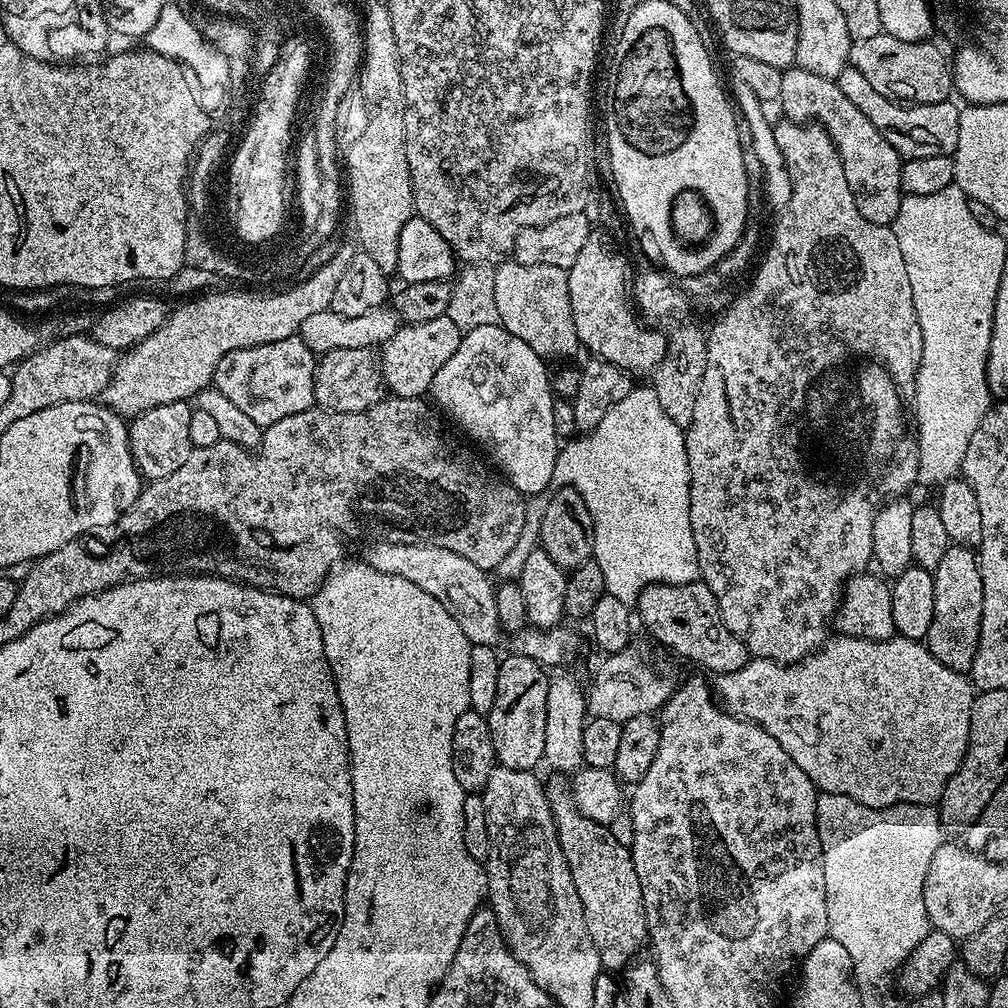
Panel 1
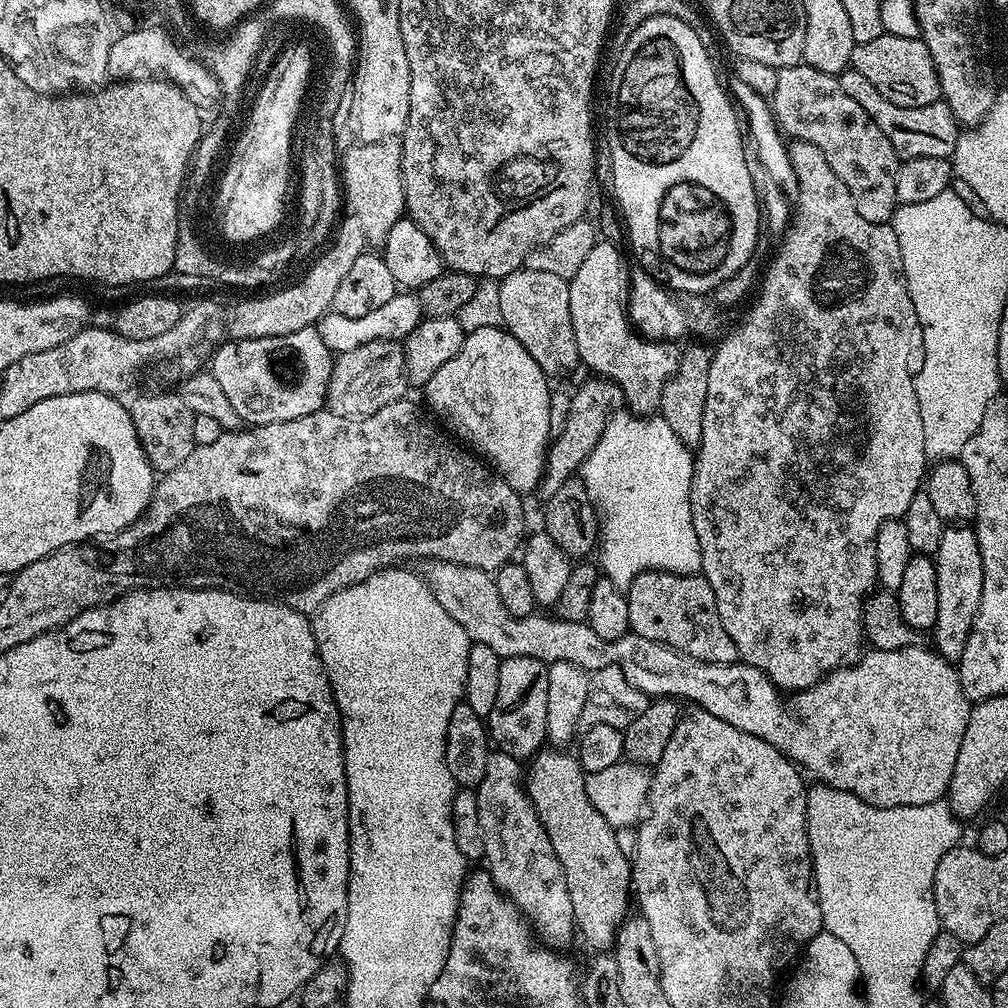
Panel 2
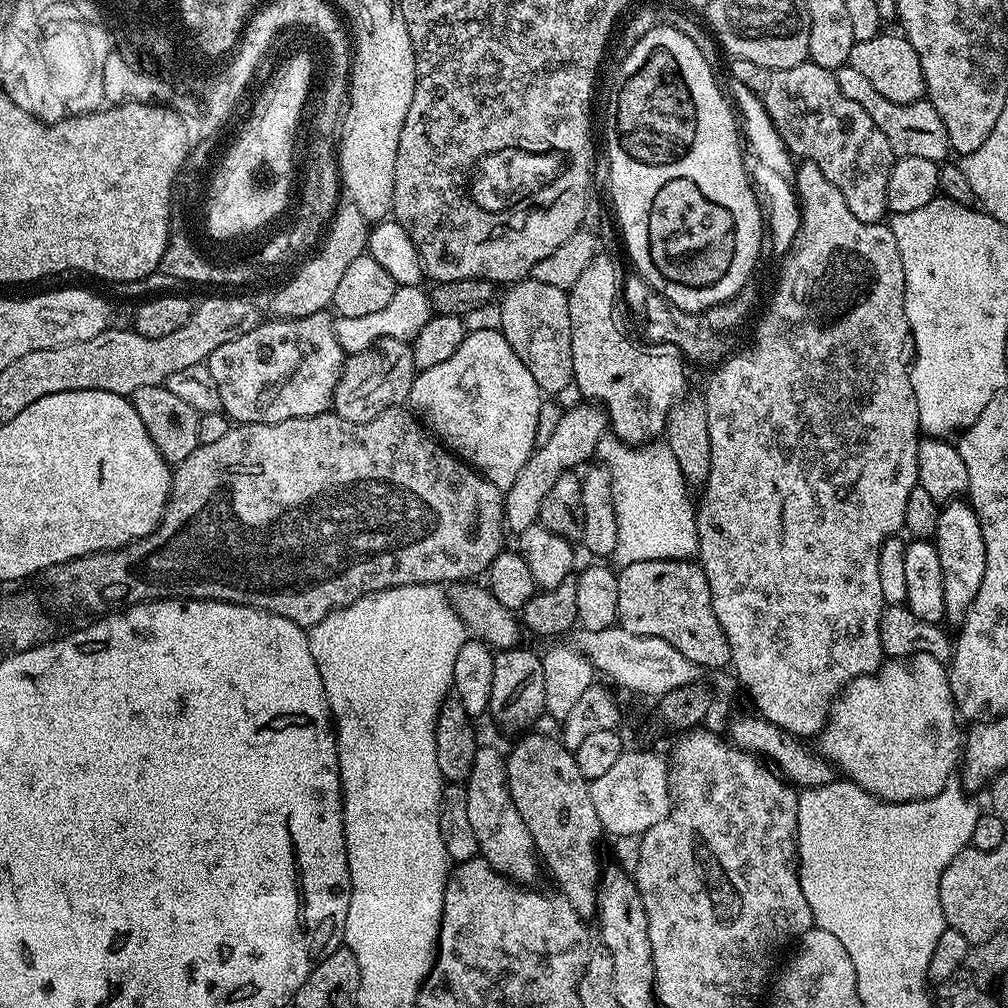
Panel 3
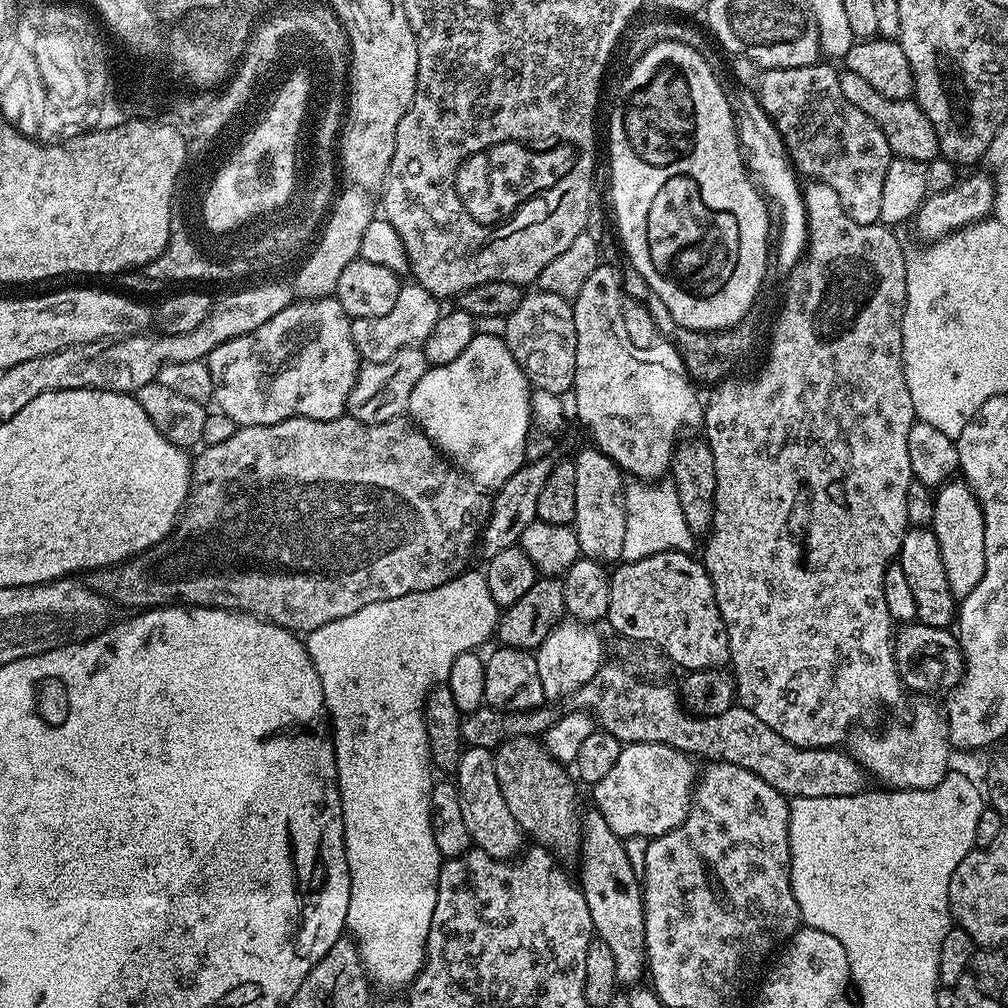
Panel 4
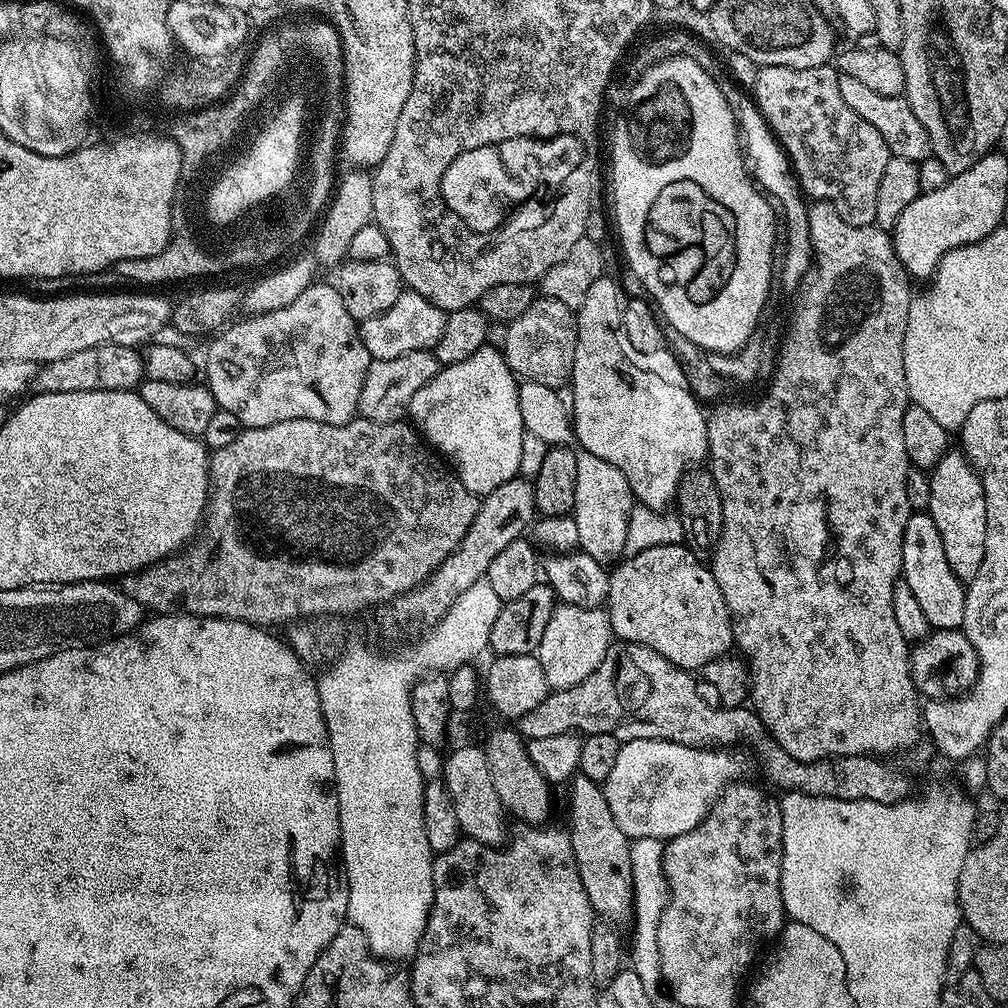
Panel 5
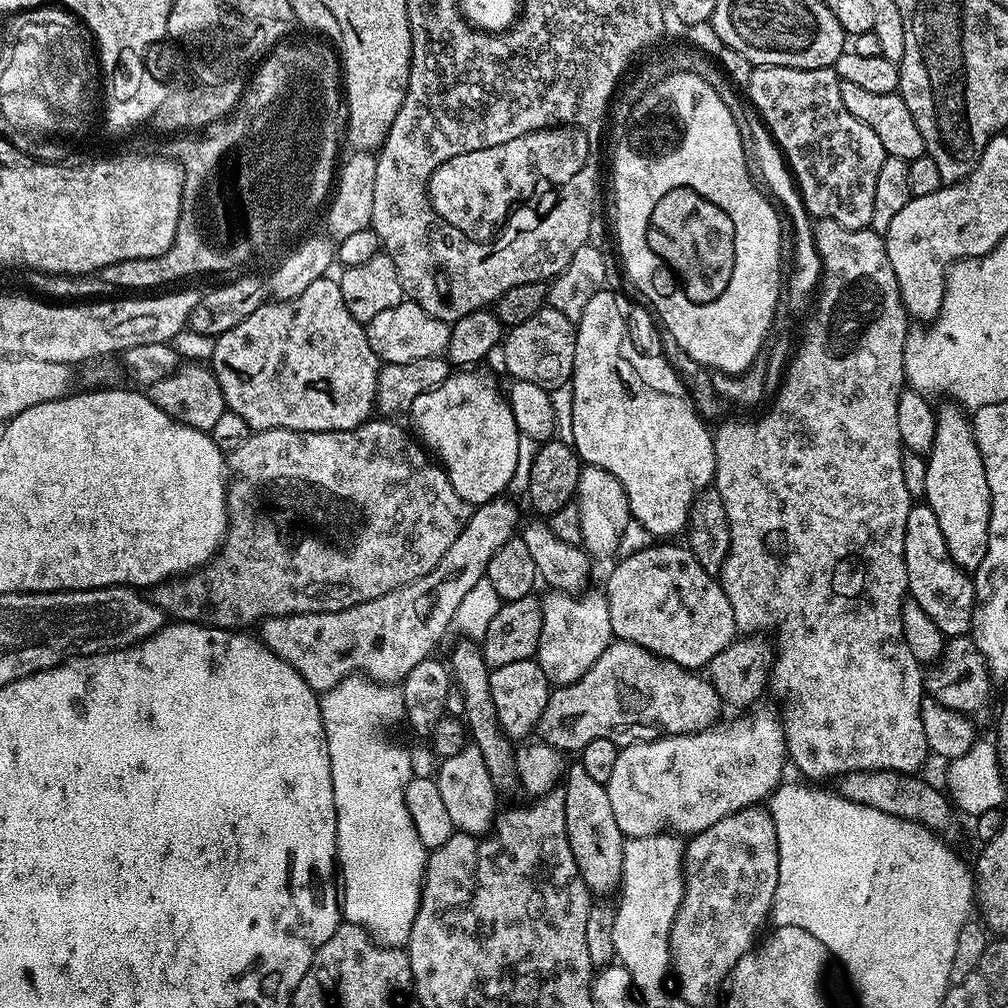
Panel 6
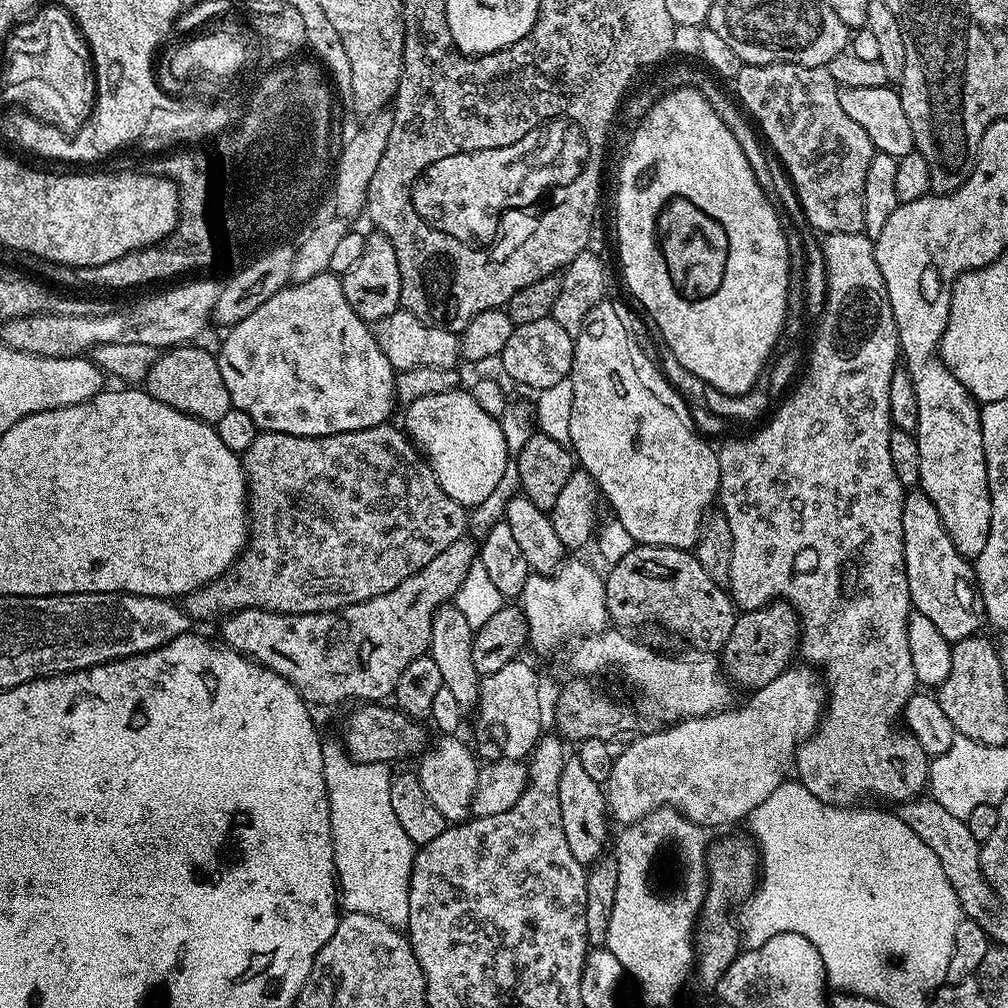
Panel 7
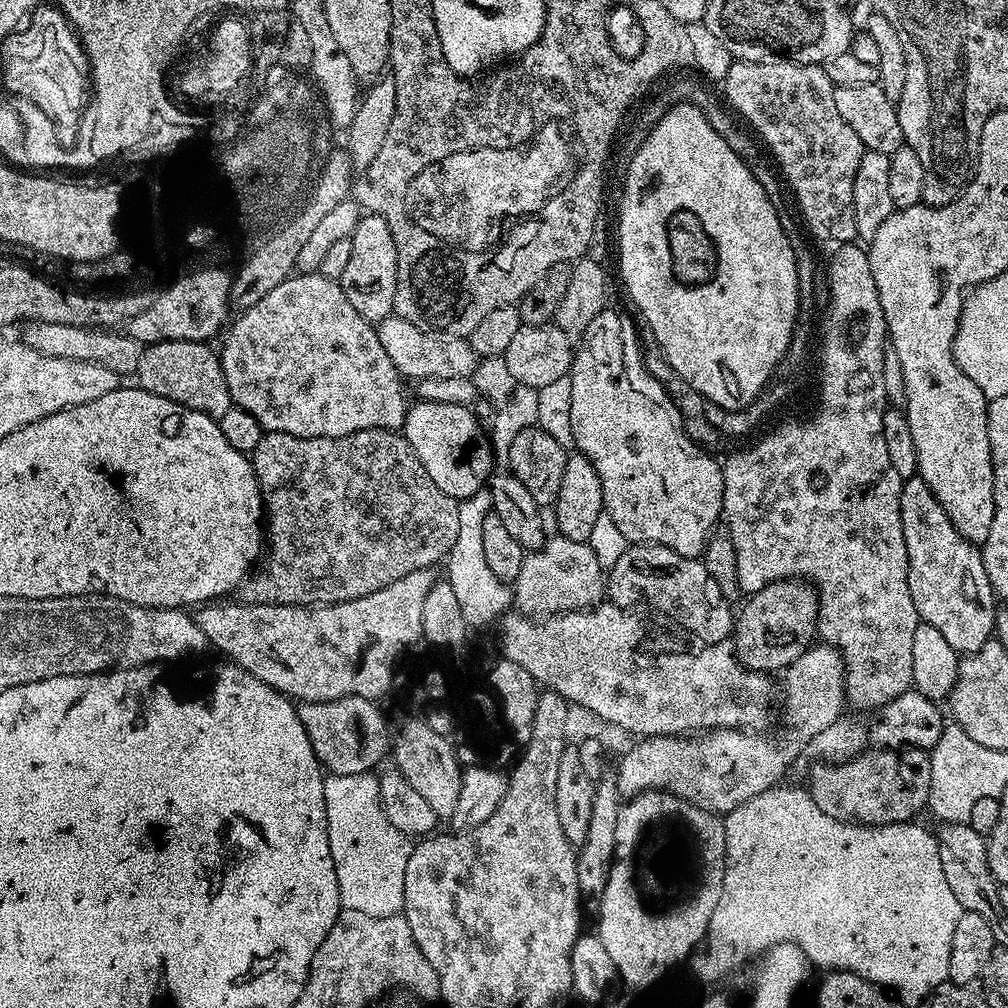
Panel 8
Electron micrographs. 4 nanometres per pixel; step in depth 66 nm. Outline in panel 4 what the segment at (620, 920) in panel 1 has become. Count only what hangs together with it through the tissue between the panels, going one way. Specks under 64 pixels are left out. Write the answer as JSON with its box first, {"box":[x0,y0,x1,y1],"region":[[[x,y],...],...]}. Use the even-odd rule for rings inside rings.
{"box":[493,740,582,861],"region":[[[506,740],[497,745],[493,756],[499,789],[521,831],[558,860],[575,861],[580,853],[582,808],[578,806],[577,783],[565,765],[553,759],[540,742]]]}

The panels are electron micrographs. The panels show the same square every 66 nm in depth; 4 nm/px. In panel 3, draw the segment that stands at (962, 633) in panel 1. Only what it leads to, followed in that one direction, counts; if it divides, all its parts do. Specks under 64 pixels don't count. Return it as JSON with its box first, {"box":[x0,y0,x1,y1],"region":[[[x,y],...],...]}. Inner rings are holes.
{"box":[934,499,986,626],"region":[[[967,499],[952,500],[941,507],[938,514],[938,526],[934,543],[938,558],[942,558],[942,591],[946,593],[947,623],[959,626],[964,623],[972,609],[974,598],[982,586],[983,574],[986,571],[986,542],[982,534],[980,519]]]}

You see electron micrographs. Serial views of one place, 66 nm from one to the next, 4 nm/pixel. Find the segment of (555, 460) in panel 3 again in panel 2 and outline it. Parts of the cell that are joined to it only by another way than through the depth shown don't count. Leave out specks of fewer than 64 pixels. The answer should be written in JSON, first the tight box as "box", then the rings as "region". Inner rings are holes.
{"box":[538,378,625,498],"region":[[[588,378],[585,384],[576,388],[572,401],[568,404],[568,413],[564,416],[564,429],[555,433],[549,443],[548,456],[544,459],[544,474],[540,478],[538,492],[544,498],[553,496],[562,486],[562,482],[573,479],[581,471],[590,450],[598,446],[598,438],[602,438],[602,430],[606,430],[606,422],[615,412],[625,407],[622,390],[613,382],[603,378]]]}

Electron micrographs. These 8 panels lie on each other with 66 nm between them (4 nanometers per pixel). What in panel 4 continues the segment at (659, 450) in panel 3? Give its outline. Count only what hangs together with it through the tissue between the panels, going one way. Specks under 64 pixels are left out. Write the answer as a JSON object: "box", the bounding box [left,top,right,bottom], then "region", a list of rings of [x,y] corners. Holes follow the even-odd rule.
{"box":[623,482,694,561],"region":[[[632,482],[624,489],[626,538],[623,559],[625,561],[641,560],[650,554],[659,552],[687,552],[691,553],[694,537],[690,526],[686,526],[686,517],[682,515],[682,506],[678,503],[676,487],[670,482]]]}

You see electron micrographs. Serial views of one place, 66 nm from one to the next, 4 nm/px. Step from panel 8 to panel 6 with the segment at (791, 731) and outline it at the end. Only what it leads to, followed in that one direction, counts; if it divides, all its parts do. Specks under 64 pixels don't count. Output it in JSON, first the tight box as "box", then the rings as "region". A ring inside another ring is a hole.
{"box":[606,712,788,837],"region":[[[752,712],[740,714],[737,720],[732,720],[729,724],[713,723],[711,726],[701,728],[695,732],[683,732],[681,736],[662,736],[658,740],[642,740],[639,744],[629,744],[620,748],[618,754],[618,763],[614,765],[614,771],[610,773],[610,782],[606,785],[610,794],[610,806],[614,810],[614,818],[618,822],[618,830],[624,832],[625,837],[634,836],[652,836],[655,832],[664,829],[672,829],[675,833],[695,834],[706,830],[710,826],[714,826],[714,822],[718,822],[722,818],[731,816],[733,812],[741,812],[744,808],[751,808],[759,805],[761,802],[767,801],[768,797],[776,791],[781,783],[780,775],[784,772],[784,764],[786,768],[786,757],[788,755],[788,747],[784,741],[784,726],[779,715],[776,716],[772,712]]]}

